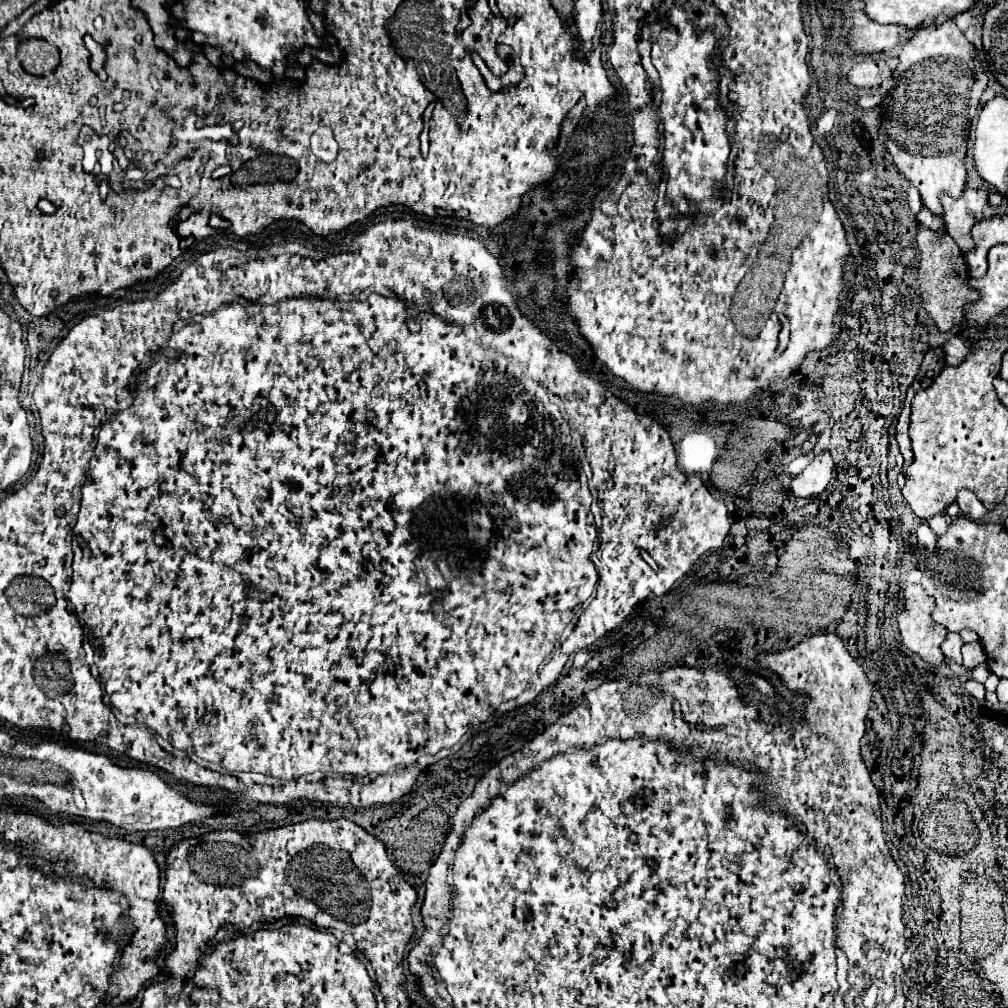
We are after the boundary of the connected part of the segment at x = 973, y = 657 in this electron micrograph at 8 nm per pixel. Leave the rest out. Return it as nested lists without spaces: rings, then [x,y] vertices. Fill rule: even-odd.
[[[965,643],[961,653],[963,653],[963,665],[965,667],[977,667],[977,665],[987,661],[987,655],[985,655],[981,643]]]

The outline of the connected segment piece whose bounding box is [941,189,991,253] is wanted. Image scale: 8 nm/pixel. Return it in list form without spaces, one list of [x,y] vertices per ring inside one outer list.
[[[967,189],[961,199],[941,195],[945,209],[945,229],[953,241],[957,241],[963,253],[969,253],[975,247],[971,239],[971,227],[985,219],[985,209],[989,209],[989,195],[991,193],[987,189]]]

